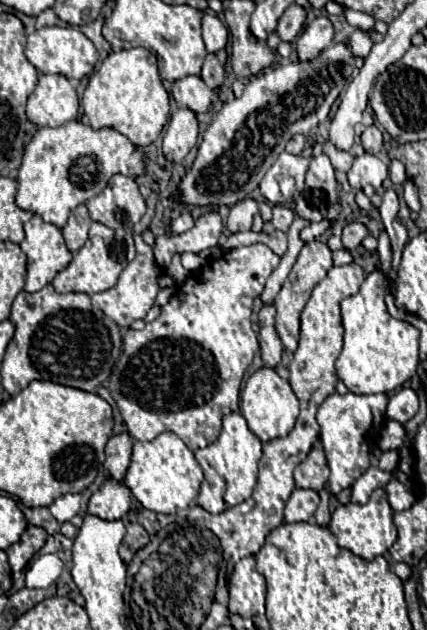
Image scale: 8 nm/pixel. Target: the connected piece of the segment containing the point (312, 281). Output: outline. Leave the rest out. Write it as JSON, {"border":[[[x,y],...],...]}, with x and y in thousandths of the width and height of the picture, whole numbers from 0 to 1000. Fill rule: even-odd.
{"border":[[[735,381],[735,384],[717,384],[698,403],[698,413],[689,416],[670,448],[660,451],[642,486],[646,486],[646,527],[665,546],[665,552],[674,559],[689,559],[698,549],[698,530],[703,530],[703,495],[712,489],[712,483],[726,473],[731,457],[763,438],[763,432],[778,425],[778,397],[768,394],[768,387]]]}

